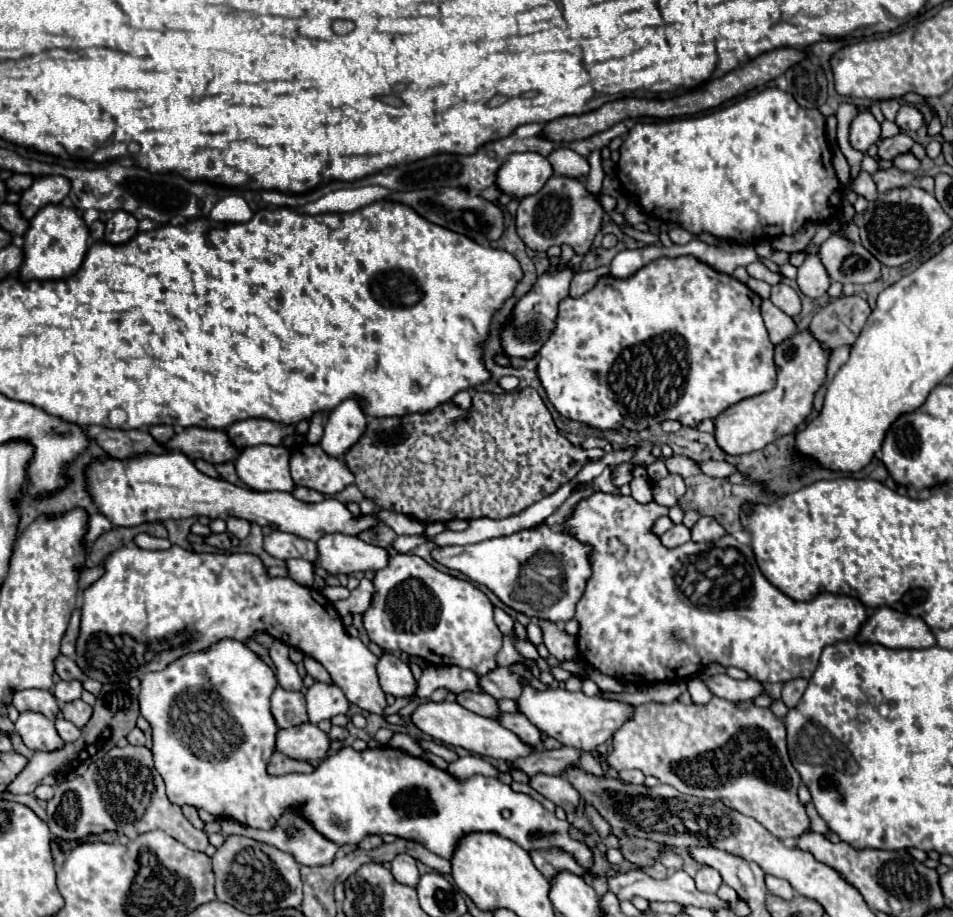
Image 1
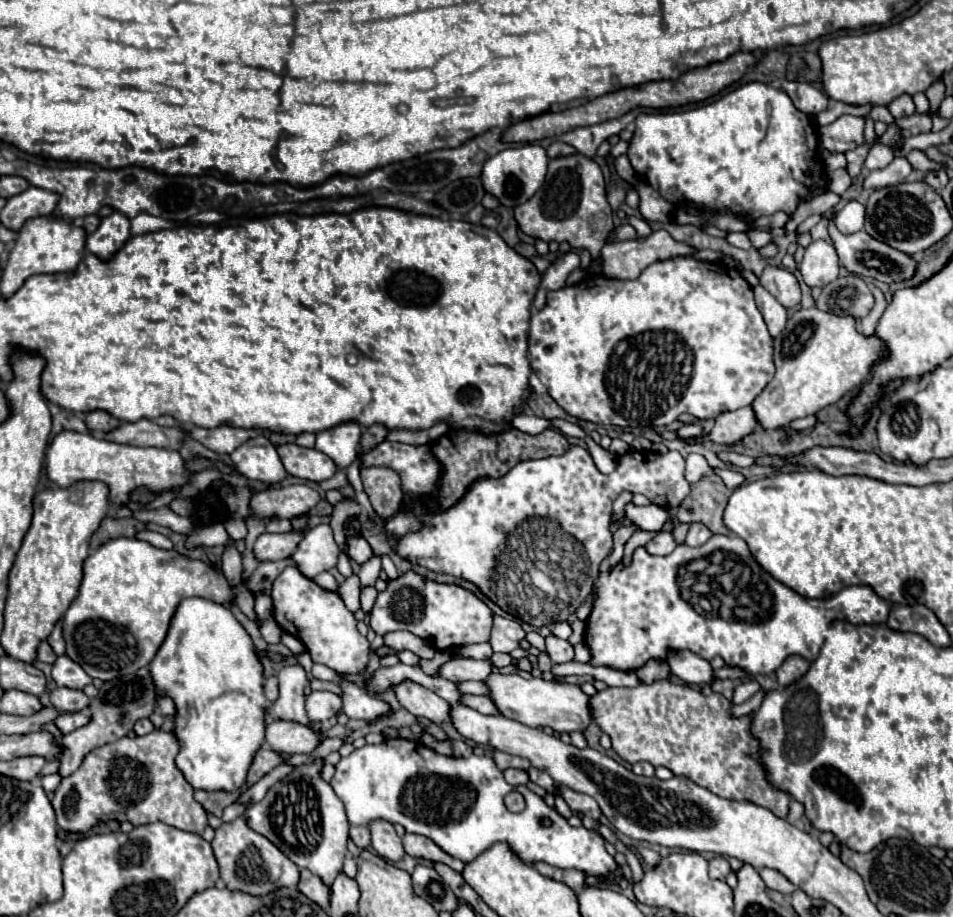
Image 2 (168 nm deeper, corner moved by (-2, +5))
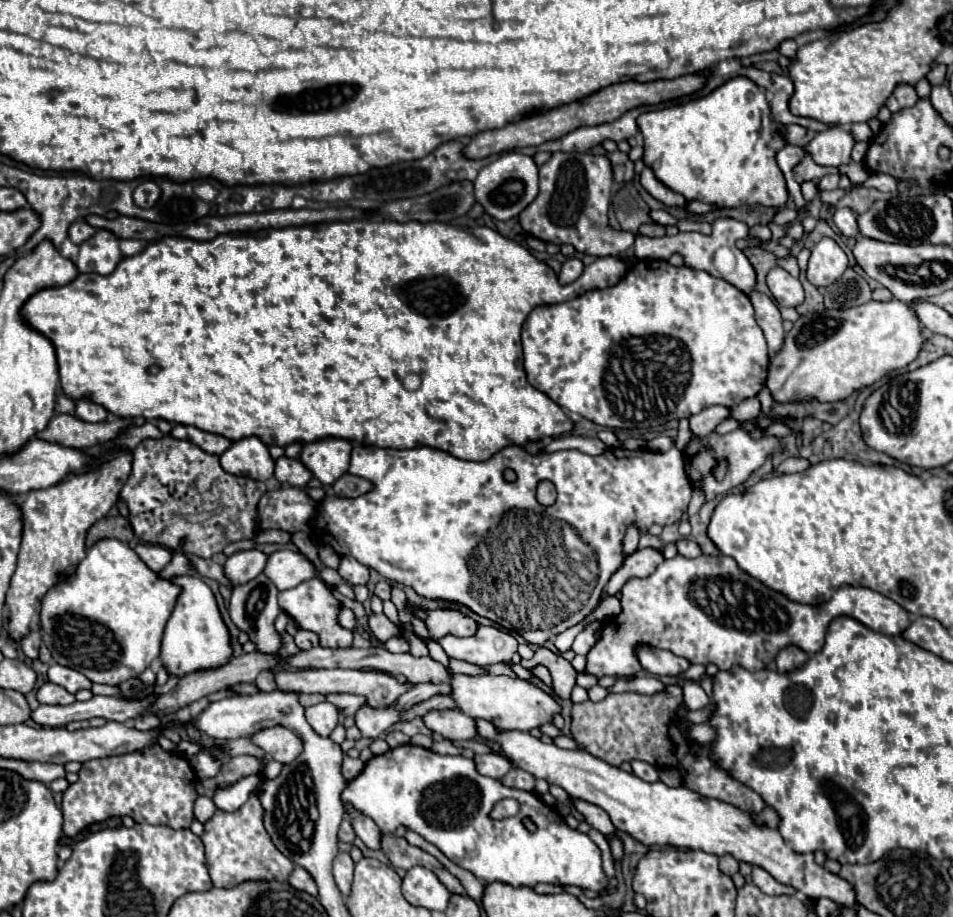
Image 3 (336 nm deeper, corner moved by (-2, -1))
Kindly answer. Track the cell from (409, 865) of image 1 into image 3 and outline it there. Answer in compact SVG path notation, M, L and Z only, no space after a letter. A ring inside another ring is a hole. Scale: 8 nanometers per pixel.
M344 803L344 811L350 817L354 833L370 849L380 849L380 829L378 829L378 825L368 815L360 815L360 811L354 811L354 807L350 807L350 803Z

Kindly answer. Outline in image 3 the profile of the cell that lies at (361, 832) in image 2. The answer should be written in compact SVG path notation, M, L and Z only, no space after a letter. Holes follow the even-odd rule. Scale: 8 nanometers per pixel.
M344 817L342 825L340 825L340 829L338 829L338 839L344 841L344 843L352 843L354 837L356 837L356 833L354 833L354 829L352 829L352 825L350 825L350 821L348 821L348 817Z

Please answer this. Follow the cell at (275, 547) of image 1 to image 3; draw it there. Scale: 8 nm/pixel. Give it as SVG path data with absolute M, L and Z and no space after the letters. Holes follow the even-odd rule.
M258 549L236 553L236 555L228 557L228 561L224 563L224 575L232 587L244 585L262 573L266 559L268 559L268 555L260 553Z

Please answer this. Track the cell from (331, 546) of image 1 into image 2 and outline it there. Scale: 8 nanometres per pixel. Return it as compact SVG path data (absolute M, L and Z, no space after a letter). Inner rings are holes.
M316 525L304 535L292 559L298 563L300 573L312 579L322 571L330 571L332 567L336 567L342 551L344 549L334 541L330 525Z

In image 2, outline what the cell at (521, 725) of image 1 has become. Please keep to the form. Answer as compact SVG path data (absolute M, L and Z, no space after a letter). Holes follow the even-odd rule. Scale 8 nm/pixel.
M464 695L462 697L462 705L468 705L484 715L498 715L498 707L494 705L494 701L490 701L488 697L478 697L478 695Z

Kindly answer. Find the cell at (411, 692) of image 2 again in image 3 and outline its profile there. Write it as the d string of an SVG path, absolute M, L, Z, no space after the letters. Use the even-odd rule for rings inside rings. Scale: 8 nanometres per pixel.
M456 709L430 711L424 715L424 723L430 731L440 733L450 741L470 741L478 737L478 729L474 727L476 721Z

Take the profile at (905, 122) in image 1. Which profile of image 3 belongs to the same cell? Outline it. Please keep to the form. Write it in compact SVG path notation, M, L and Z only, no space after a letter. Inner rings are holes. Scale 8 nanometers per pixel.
M904 83L904 85L894 87L890 99L886 99L886 107L888 107L892 113L896 113L896 111L900 111L900 109L904 109L904 107L912 107L916 101L918 101L918 95L916 95L914 87Z

